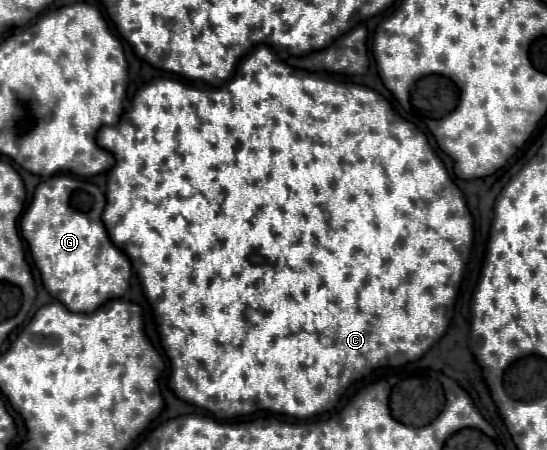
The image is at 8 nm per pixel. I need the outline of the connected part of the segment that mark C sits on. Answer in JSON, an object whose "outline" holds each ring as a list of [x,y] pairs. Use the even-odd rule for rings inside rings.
{"outline":[[[266,45],[244,57],[236,71],[238,75],[226,85],[212,89],[196,89],[194,83],[188,81],[155,79],[139,90],[118,125],[100,129],[100,147],[116,157],[108,175],[108,203],[102,221],[112,243],[130,257],[144,285],[164,351],[170,359],[170,387],[180,399],[206,409],[214,417],[274,411],[308,419],[332,411],[344,389],[352,381],[370,375],[376,367],[416,361],[416,357],[422,357],[424,349],[444,333],[444,313],[456,297],[464,271],[462,249],[472,247],[472,215],[458,185],[450,179],[442,159],[428,143],[426,133],[394,113],[390,101],[380,93],[354,83],[342,85],[306,69],[298,69],[296,73],[294,67],[278,61]]]}

